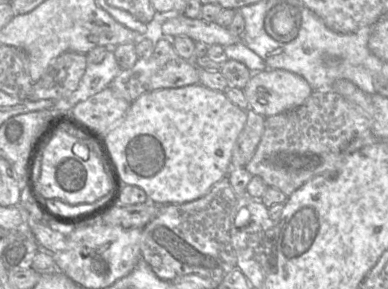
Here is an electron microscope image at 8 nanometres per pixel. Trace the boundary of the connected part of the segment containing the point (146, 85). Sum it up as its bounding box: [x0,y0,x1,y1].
[108,38,200,102]

